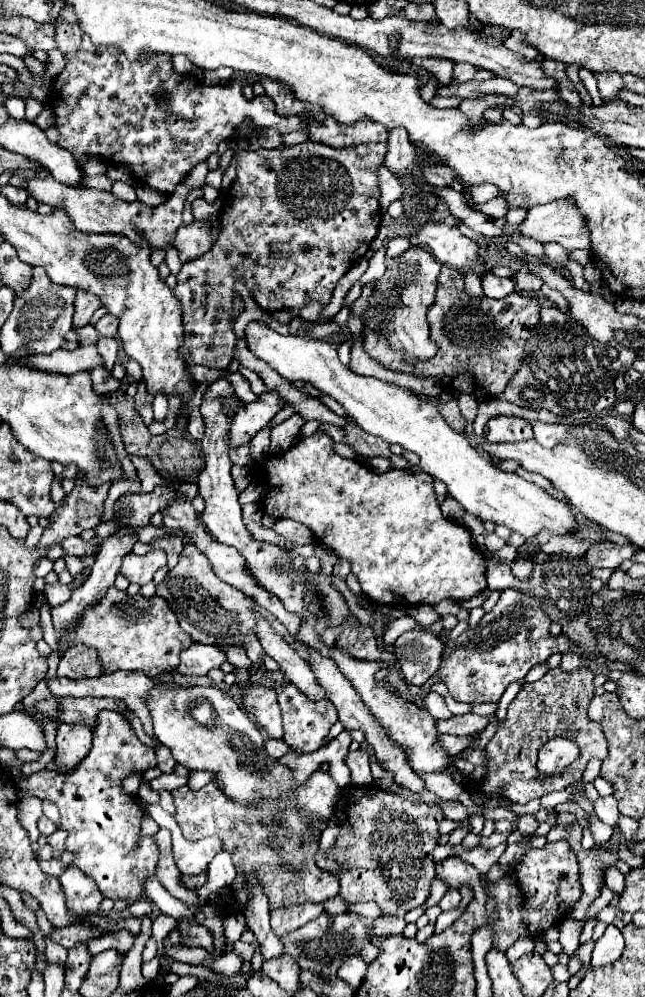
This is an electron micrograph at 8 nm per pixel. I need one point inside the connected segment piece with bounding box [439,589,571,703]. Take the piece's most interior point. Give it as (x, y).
(514, 636)

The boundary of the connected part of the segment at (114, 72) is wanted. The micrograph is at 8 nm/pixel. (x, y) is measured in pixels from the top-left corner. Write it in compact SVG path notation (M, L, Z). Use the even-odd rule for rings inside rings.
M71 9L61 13L57 23L57 49L63 51L67 65L61 75L57 75L51 89L51 103L55 111L55 125L59 127L61 139L59 147L69 149L73 157L83 165L85 157L99 155L105 157L111 165L125 165L135 171L135 179L149 185L159 193L173 193L175 187L185 179L185 175L201 161L205 161L213 151L217 151L219 141L233 137L239 123L249 117L259 127L275 127L277 131L295 131L305 129L305 121L299 117L281 117L275 113L273 101L266 95L256 96L247 101L241 93L239 81L227 81L219 85L201 85L193 83L189 75L177 75L171 67L171 57L145 57L141 61L129 61L125 53L117 47L93 45L85 39L85 33L77 27L77 17Z

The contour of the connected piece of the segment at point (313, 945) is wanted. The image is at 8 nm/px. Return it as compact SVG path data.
M321 913L321 917L315 917L313 921L309 921L307 925L299 927L295 933L283 939L285 953L297 959L303 971L311 971L321 977L333 977L337 969L343 965L343 961L351 955L359 955L365 943L369 941L369 935L373 931L369 931L367 925L369 921L357 913L341 913L341 915Z

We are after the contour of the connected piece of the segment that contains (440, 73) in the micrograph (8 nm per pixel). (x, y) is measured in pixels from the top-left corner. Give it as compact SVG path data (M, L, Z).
M411 59L415 65L421 69L437 75L441 83L451 83L451 73L453 73L453 63L449 59Z

